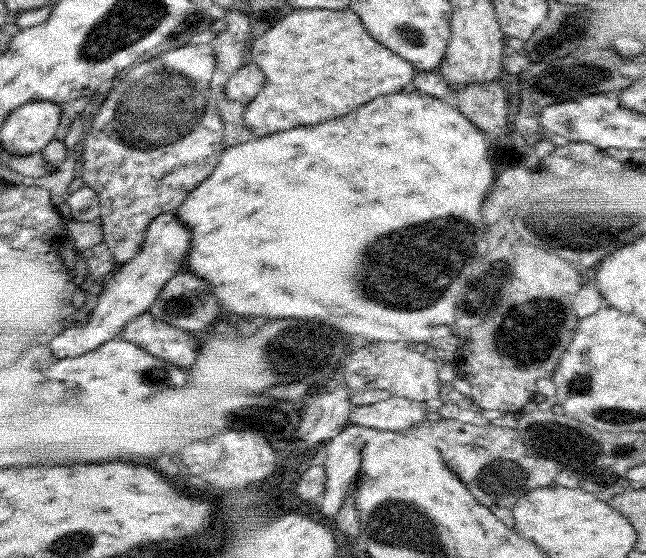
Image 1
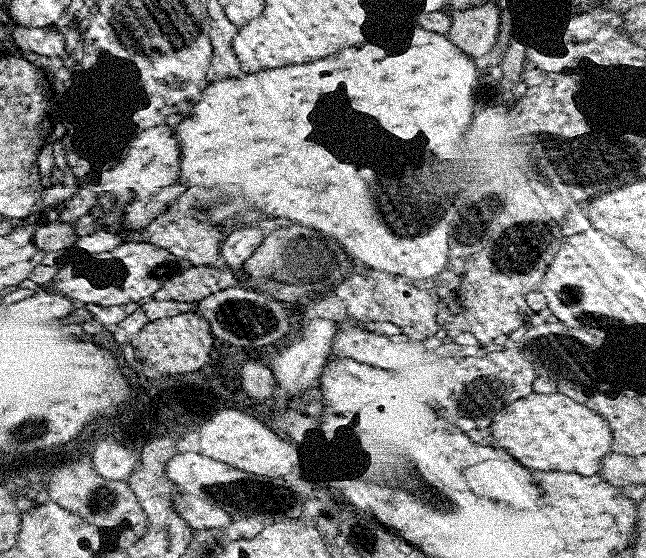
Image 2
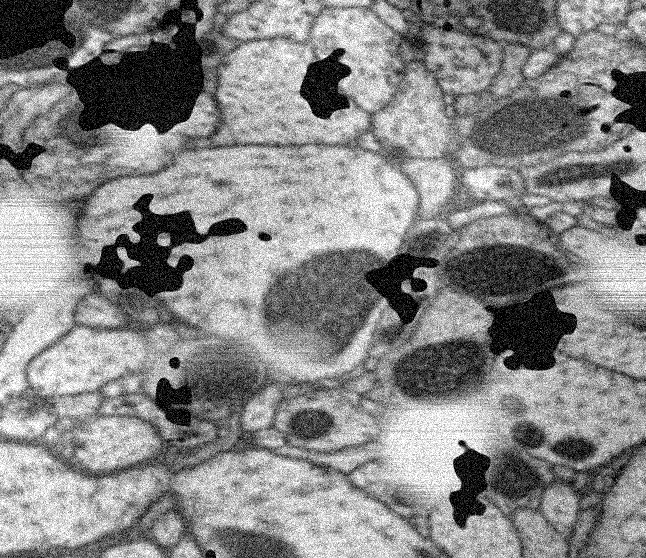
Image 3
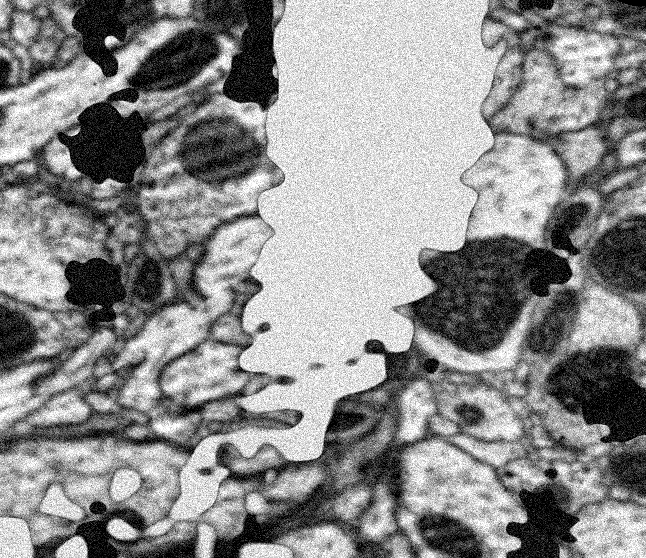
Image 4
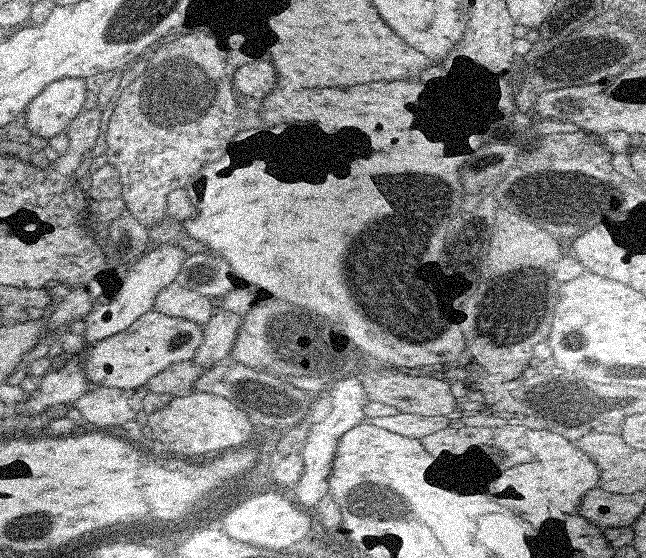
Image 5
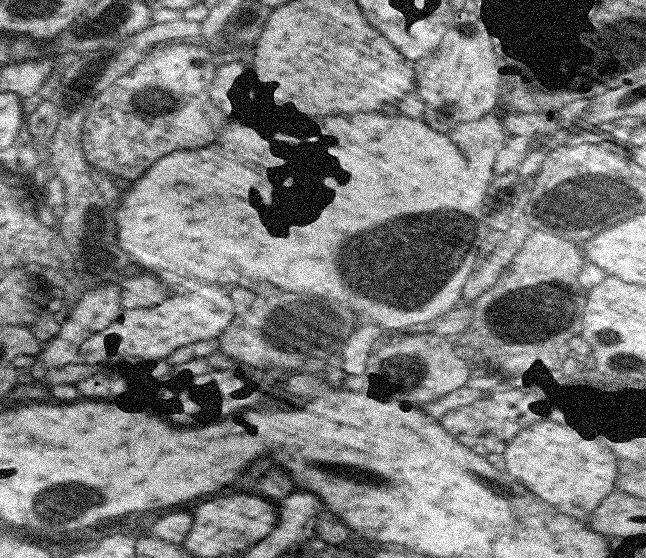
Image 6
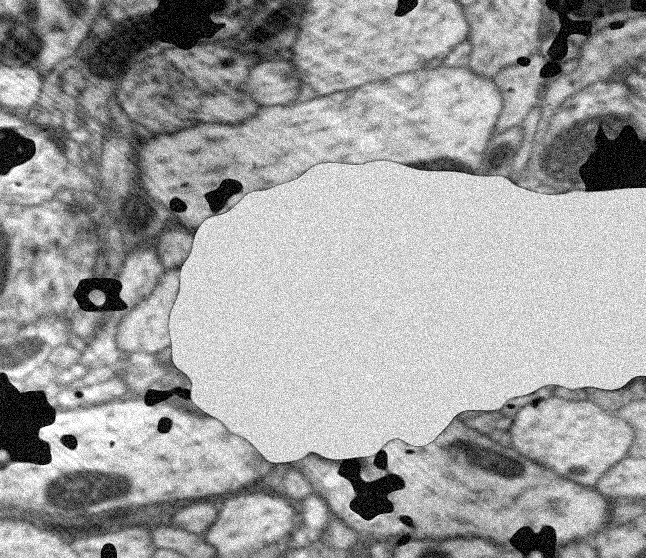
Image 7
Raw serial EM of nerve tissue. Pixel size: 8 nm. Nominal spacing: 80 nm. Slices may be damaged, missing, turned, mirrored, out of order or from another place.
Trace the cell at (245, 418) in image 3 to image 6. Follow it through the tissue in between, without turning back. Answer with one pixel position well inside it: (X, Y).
(357, 350)

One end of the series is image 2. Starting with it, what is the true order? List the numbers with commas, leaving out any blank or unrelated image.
2, 1, 5, 4, 3, 6, 7

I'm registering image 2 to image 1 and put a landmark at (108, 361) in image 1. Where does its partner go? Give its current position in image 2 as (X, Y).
(131, 257)

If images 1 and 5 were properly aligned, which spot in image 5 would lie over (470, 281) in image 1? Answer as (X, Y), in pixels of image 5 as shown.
(448, 244)

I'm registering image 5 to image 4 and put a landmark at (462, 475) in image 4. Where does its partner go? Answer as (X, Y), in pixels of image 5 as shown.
(387, 447)

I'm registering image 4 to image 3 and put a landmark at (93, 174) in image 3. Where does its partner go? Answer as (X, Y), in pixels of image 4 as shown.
(213, 207)

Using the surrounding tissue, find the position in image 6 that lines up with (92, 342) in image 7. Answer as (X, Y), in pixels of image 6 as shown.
(52, 351)

